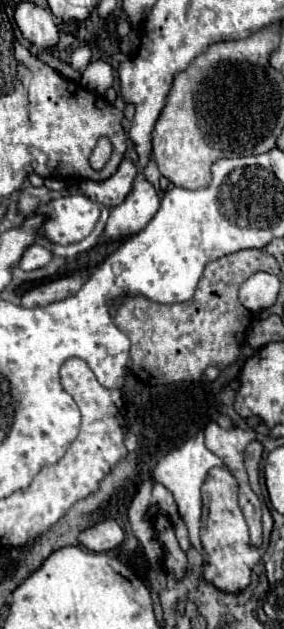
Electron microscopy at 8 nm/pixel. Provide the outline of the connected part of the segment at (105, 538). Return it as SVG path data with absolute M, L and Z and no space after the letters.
M105 519L79 534L79 541L91 551L109 551L119 547L125 539L125 531L114 519Z

